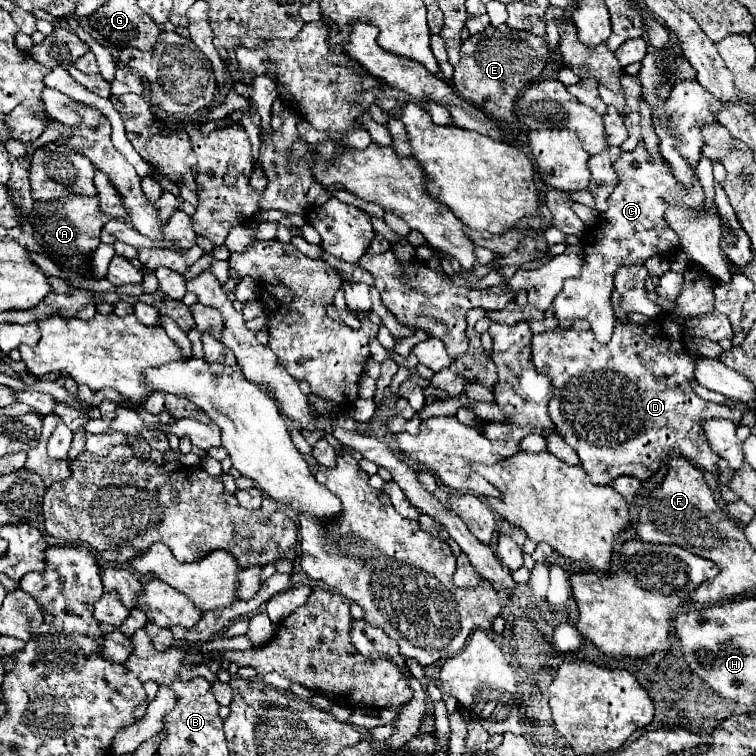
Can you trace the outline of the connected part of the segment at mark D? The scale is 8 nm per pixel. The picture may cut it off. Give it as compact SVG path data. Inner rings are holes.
M690 264L690 266L688 266L688 272L686 272L686 276L684 276L684 286L682 286L682 290L680 290L680 294L678 294L676 312L672 312L672 314L662 314L662 316L658 316L656 320L652 320L650 324L642 324L642 326L618 322L616 328L614 328L614 336L612 336L612 340L610 340L608 344L596 342L596 338L592 336L592 330L588 328L588 322L586 322L586 320L576 320L570 330L560 330L560 328L556 328L556 330L550 330L550 332L544 332L544 334L536 334L536 336L532 338L534 366L536 366L544 376L550 378L552 388L554 388L554 396L552 396L552 400L550 400L550 404L548 404L548 414L550 414L550 418L552 418L556 430L558 430L558 432L562 434L562 438L566 440L566 444L570 444L570 446L576 450L576 454L580 456L582 468L584 468L584 472L588 472L592 484L610 484L610 482L612 482L614 478L618 478L618 476L632 476L632 478L638 478L638 480L648 480L670 456L684 456L684 458L690 460L692 464L696 464L696 466L700 466L700 468L704 468L704 470L708 470L708 472L712 472L712 474L718 472L718 470L716 470L716 462L718 462L720 458L718 458L718 454L712 452L708 440L704 438L702 422L704 422L706 418L726 418L726 420L740 422L740 420L742 420L742 414L748 412L748 406L741 401L737 401L735 408L730 408L724 403L706 402L706 400L698 398L698 396L692 392L692 388L690 388L690 380L694 378L694 360L686 354L686 348L684 348L684 322L686 322L688 318L692 318L692 316L708 314L708 312L714 310L714 294L712 294L712 290L714 290L714 284L710 284L710 274L708 274L702 266Z

